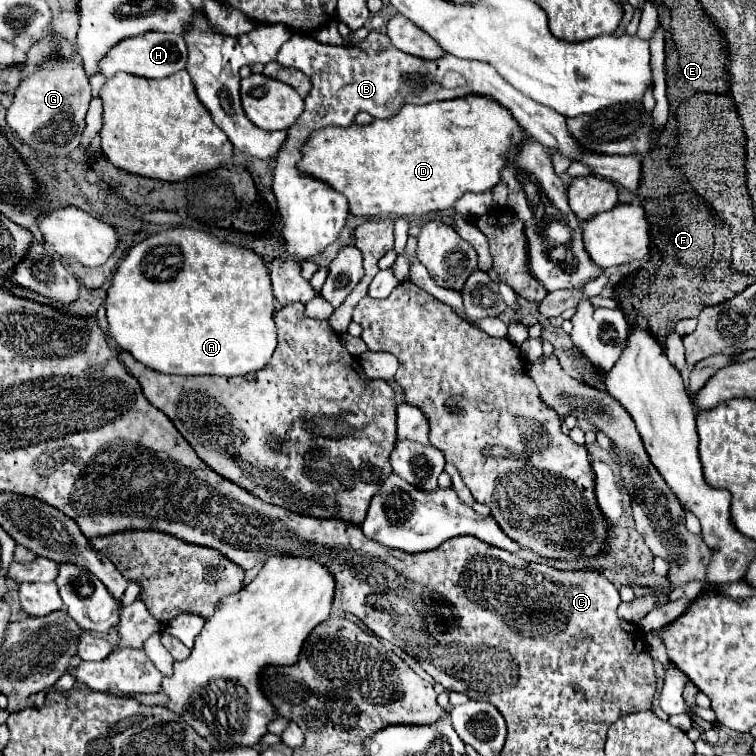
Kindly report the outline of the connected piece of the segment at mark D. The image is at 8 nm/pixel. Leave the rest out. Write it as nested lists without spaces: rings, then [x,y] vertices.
[[[467,95],[463,99],[451,99],[447,103],[429,103],[429,105],[419,105],[419,107],[407,105],[395,117],[391,117],[391,119],[373,119],[373,123],[363,125],[363,127],[353,123],[353,127],[347,127],[347,129],[329,127],[329,129],[323,129],[323,131],[315,131],[315,135],[311,135],[311,139],[307,141],[307,147],[303,147],[303,159],[299,163],[299,169],[307,175],[315,175],[319,179],[325,179],[333,189],[343,193],[349,199],[349,211],[353,215],[363,215],[363,217],[383,217],[383,215],[411,217],[413,215],[413,217],[421,217],[421,215],[427,215],[431,211],[451,209],[465,193],[485,193],[485,191],[491,191],[495,185],[499,185],[503,181],[501,171],[507,165],[509,155],[519,149],[525,135],[527,133],[519,127],[515,117],[511,117],[511,113],[505,107],[501,107],[501,103],[497,103],[491,97]]]

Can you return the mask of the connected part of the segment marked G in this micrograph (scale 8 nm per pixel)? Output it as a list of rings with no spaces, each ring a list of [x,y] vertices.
[[[79,59],[47,63],[47,67],[41,67],[31,79],[21,81],[17,87],[15,99],[7,109],[7,127],[41,157],[65,159],[79,147],[89,101],[91,85]]]

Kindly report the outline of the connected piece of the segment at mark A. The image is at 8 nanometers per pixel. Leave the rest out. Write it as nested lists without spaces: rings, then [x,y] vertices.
[[[177,227],[137,243],[119,263],[107,291],[109,335],[121,351],[131,353],[145,367],[167,375],[239,377],[261,371],[275,351],[273,289],[263,259],[241,245],[221,243],[203,231]]]

